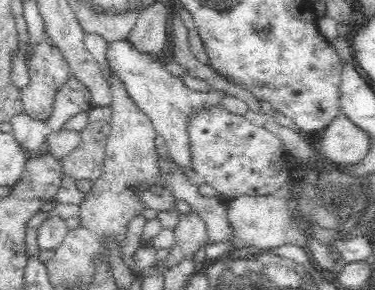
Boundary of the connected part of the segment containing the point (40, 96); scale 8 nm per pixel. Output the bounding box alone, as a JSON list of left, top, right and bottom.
[19,36,73,121]

